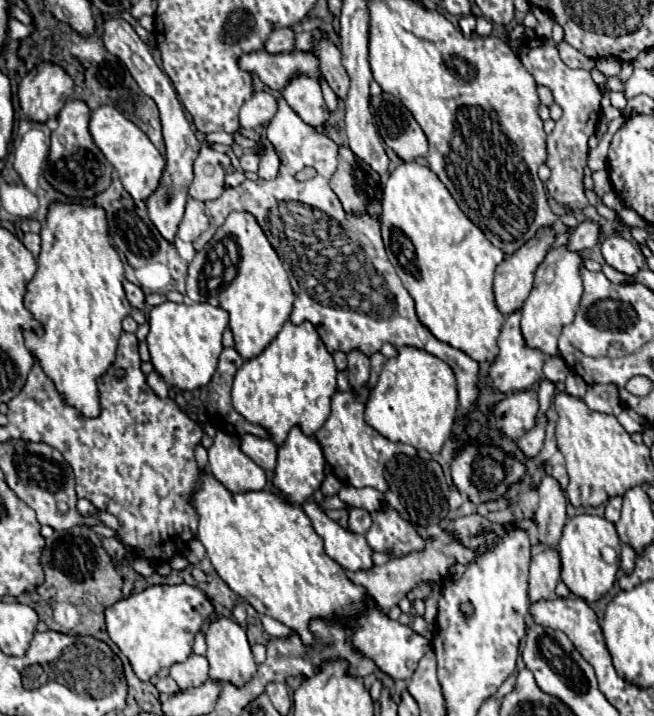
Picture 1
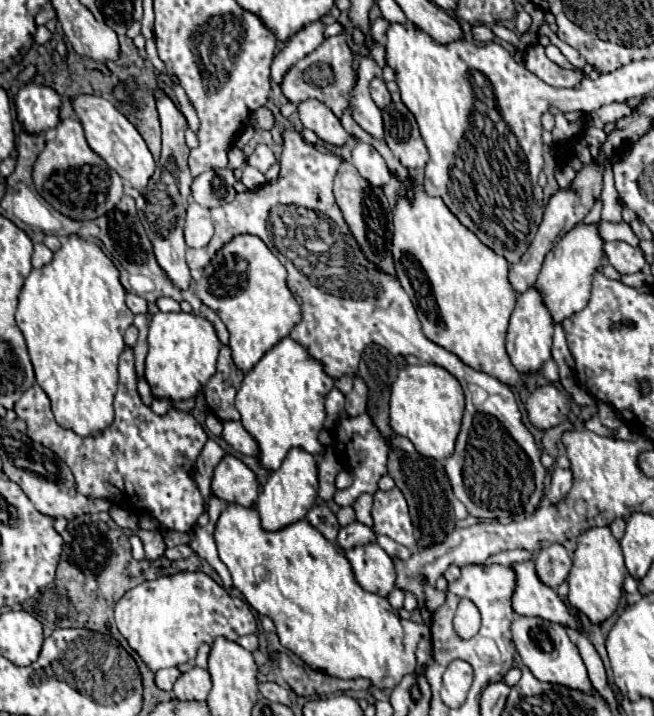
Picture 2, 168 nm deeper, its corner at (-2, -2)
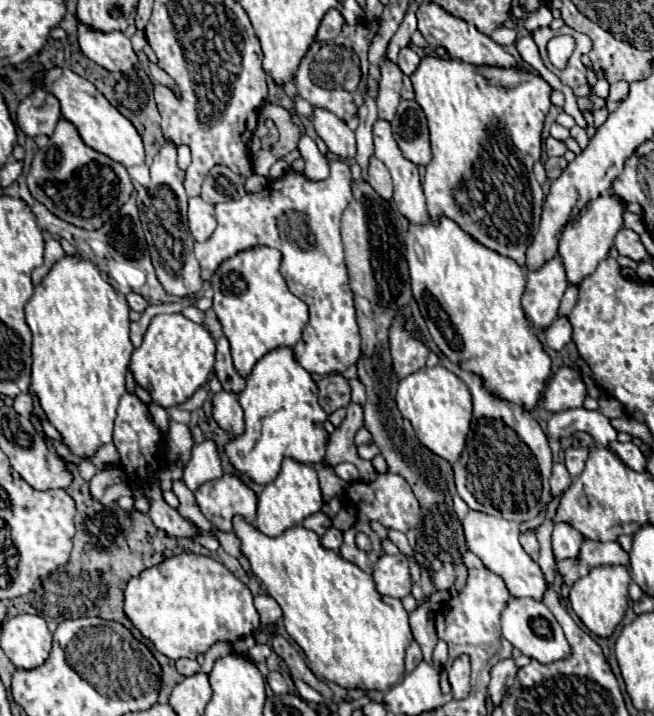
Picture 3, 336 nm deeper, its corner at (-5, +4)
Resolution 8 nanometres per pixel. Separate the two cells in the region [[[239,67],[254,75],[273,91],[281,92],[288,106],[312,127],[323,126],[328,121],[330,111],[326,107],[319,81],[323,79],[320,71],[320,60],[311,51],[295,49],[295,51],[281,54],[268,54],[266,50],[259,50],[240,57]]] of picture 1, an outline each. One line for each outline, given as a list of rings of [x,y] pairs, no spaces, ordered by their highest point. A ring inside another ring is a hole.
[[[295,49],[295,51],[281,54],[268,54],[266,50],[259,50],[240,57],[239,67],[254,75],[273,91],[281,92],[296,76],[309,76],[321,81],[320,60],[311,51]]]
[[[296,76],[282,90],[288,106],[312,127],[323,126],[330,111],[326,107],[320,83],[309,76]]]

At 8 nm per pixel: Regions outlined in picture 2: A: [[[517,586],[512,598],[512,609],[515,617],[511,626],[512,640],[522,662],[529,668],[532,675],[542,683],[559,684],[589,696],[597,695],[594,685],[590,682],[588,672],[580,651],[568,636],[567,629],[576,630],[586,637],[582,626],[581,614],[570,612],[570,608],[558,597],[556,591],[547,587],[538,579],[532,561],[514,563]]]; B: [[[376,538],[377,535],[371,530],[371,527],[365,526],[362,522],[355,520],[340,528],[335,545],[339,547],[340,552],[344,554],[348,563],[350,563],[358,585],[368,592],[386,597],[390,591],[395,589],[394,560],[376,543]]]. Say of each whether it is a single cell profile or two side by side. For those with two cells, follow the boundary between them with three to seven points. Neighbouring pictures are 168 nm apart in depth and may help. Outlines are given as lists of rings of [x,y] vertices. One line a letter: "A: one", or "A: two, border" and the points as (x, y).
A: two, border (515, 615), (541, 617), (559, 623), (566, 629)
B: two, border (375, 541), (369, 541), (361, 546), (348, 549), (340, 549)

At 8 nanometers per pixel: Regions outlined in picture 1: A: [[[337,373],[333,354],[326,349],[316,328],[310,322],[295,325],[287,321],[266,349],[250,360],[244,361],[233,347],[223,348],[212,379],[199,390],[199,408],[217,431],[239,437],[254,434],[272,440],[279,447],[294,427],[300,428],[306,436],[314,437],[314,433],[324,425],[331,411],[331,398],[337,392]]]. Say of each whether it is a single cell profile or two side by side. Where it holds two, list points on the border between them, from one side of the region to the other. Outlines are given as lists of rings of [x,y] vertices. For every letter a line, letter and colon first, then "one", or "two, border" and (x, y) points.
A: two, border (245, 361), (233, 376), (230, 390), (231, 403), (249, 421), (259, 425), (269, 438)

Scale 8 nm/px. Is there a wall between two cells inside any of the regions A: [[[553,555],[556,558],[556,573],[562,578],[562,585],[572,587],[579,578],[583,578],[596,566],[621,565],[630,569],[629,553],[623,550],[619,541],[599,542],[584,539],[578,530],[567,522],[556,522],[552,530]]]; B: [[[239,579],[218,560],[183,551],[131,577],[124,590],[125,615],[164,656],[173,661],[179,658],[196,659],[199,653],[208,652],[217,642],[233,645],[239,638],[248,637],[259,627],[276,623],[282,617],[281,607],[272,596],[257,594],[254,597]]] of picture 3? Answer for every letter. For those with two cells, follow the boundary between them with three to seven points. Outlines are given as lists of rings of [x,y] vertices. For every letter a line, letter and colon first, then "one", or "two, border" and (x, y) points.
A: two, border (585, 540), (579, 546), (575, 557), (556, 560)
B: two, border (253, 596), (254, 607), (259, 614), (259, 621), (262, 625)

